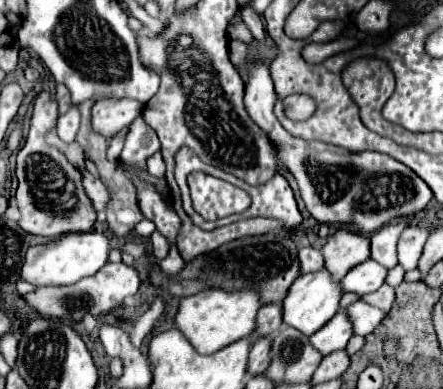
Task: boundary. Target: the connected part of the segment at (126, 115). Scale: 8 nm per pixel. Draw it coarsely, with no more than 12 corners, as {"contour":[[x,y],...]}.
{"contour":[[103,99],[91,107],[93,131],[115,137],[141,115],[139,101]]}

